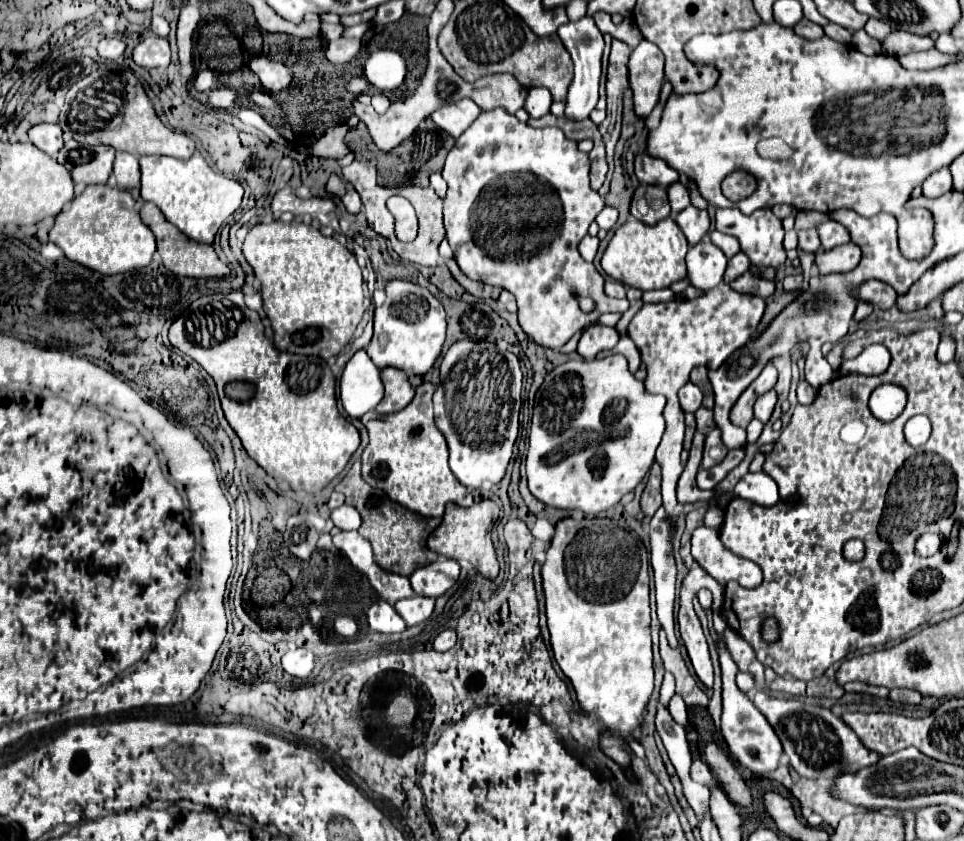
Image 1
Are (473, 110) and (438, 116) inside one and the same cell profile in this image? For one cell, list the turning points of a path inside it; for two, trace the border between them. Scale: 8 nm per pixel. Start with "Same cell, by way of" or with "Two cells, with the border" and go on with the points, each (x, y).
Same cell, by way of (449, 118)

